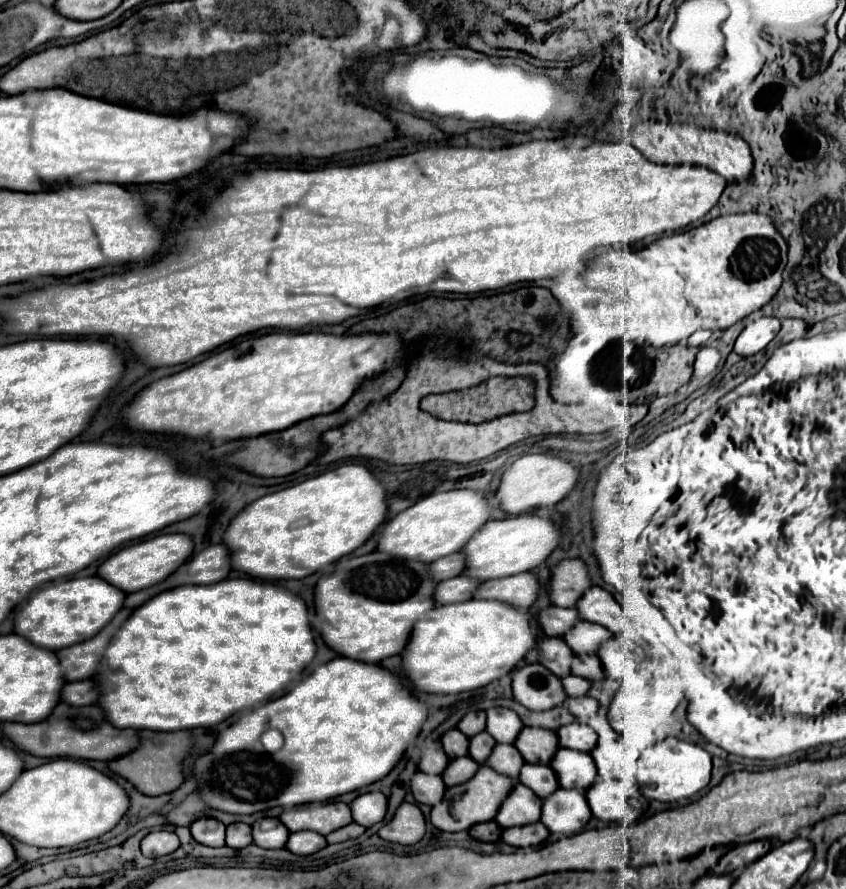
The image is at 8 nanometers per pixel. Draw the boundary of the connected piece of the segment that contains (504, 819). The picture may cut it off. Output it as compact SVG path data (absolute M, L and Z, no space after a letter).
M518 783L512 789L510 797L506 797L506 801L502 803L496 815L496 823L502 829L530 825L540 819L540 811L542 811L542 799L536 797L526 785Z

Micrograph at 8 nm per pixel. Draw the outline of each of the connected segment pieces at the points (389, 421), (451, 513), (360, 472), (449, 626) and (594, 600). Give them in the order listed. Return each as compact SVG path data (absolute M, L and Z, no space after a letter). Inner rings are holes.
M432 353L420 357L408 371L406 381L400 385L396 393L388 399L372 403L360 417L348 421L342 427L330 429L322 435L328 445L328 453L324 453L318 463L334 463L348 457L370 457L380 459L392 465L410 465L410 463L426 463L426 461L454 461L454 463L470 463L478 459L486 459L512 443L518 443L526 437L534 435L560 435L560 433L602 433L608 431L608 409L588 411L584 405L562 405L556 403L548 393L548 371L538 363L522 363L508 365L494 359L480 359L474 363L458 363L454 359L440 359ZM488 377L534 377L536 385L536 405L526 413L510 413L496 417L492 421L484 421L480 425L472 423L448 423L432 417L430 413L420 409L420 401L430 393L442 391L460 391L472 385L486 381Z
M454 489L446 493L434 493L420 499L416 505L398 513L384 523L378 551L390 553L402 559L414 559L432 563L450 553L462 551L466 541L490 519L490 503L482 491Z
M350 463L340 465L332 471L326 471L318 477L306 479L294 487L264 495L240 511L228 525L224 533L224 543L232 555L232 567L244 571L258 579L304 579L316 573L320 567L336 563L338 559L350 555L354 549L362 547L374 531L386 521L388 501L386 487L380 479L374 477L364 465Z
M470 599L464 603L450 603L434 607L426 619L418 621L414 633L404 649L404 671L416 689L426 693L462 693L480 689L506 673L510 673L526 653L536 647L536 631L528 611L512 607L504 601Z
M590 587L586 595L576 603L576 609L584 621L598 623L612 633L620 633L620 605L612 593L602 587Z

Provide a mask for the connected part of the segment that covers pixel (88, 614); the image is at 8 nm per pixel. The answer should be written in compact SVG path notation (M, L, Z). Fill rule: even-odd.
M102 577L66 579L50 583L48 587L34 593L32 599L16 615L16 633L30 639L38 647L58 651L66 645L76 645L94 637L124 607L124 599L126 593L114 589L114 585L102 581Z

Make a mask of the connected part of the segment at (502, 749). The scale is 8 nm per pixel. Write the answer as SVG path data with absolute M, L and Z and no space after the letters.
M496 745L484 765L490 765L494 771L498 771L502 775L518 777L520 769L524 765L524 759L518 753L518 749L514 749L514 745Z

